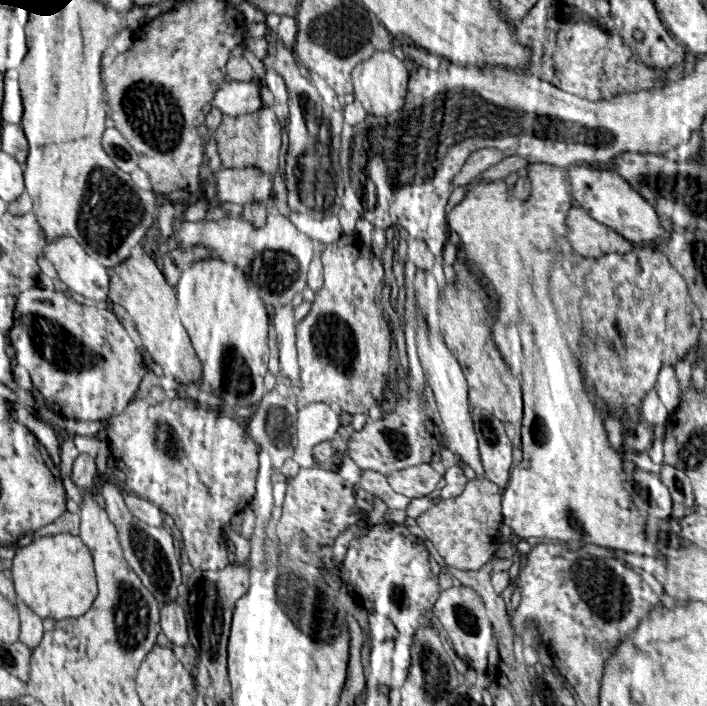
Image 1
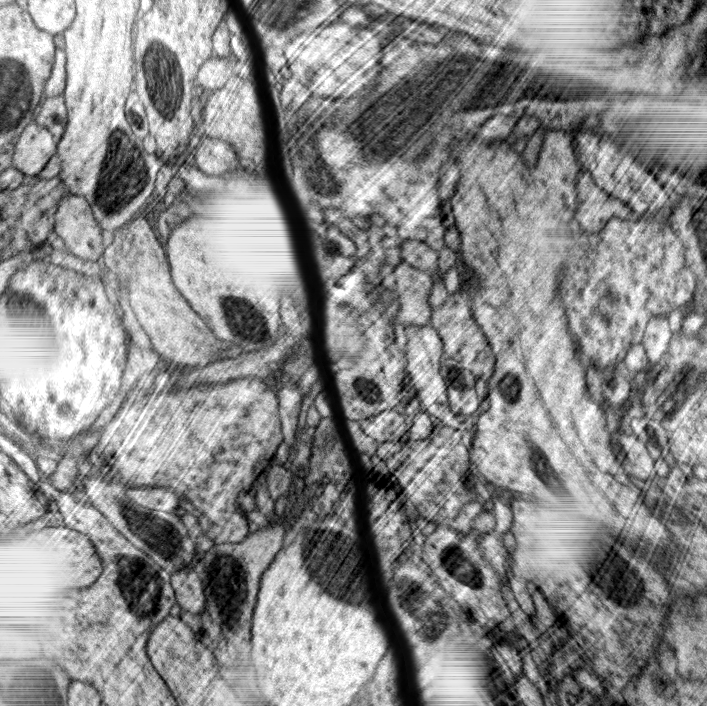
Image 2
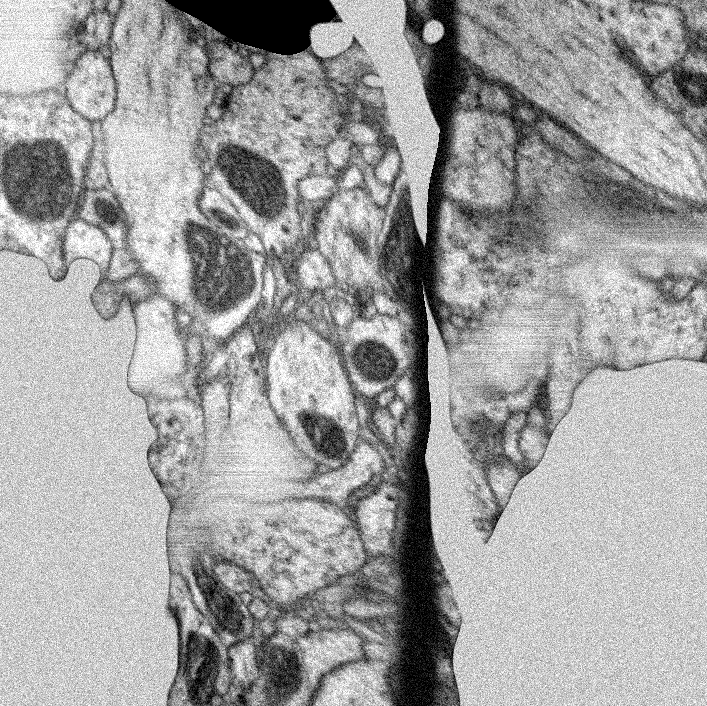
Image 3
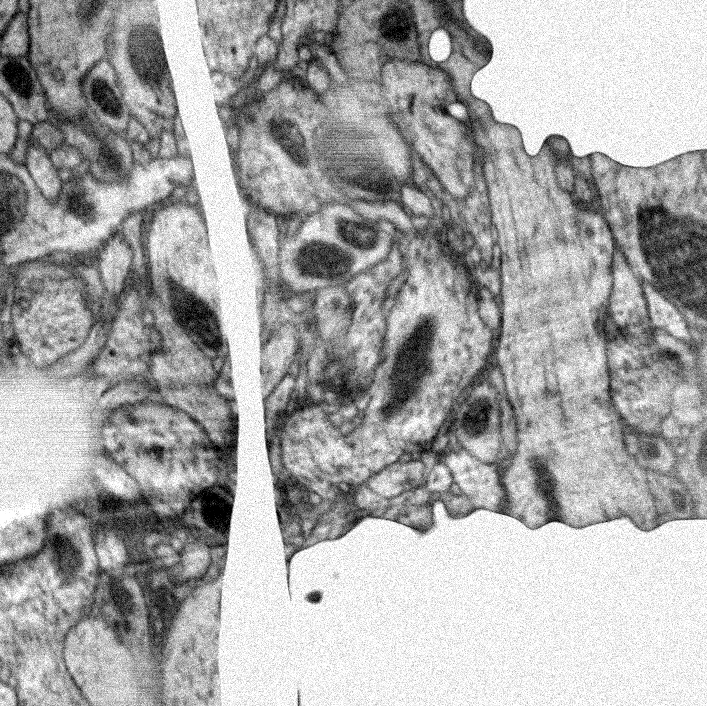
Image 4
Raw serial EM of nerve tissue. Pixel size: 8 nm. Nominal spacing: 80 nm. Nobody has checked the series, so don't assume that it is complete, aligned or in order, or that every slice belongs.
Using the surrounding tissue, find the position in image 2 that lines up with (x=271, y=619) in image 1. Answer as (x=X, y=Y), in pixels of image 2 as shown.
(x=297, y=588)

